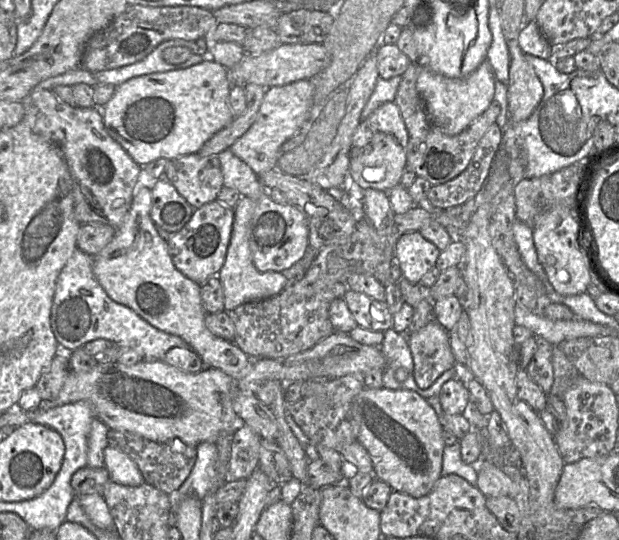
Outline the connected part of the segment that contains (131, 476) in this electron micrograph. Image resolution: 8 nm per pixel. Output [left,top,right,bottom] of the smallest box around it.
[104,445,145,486]

